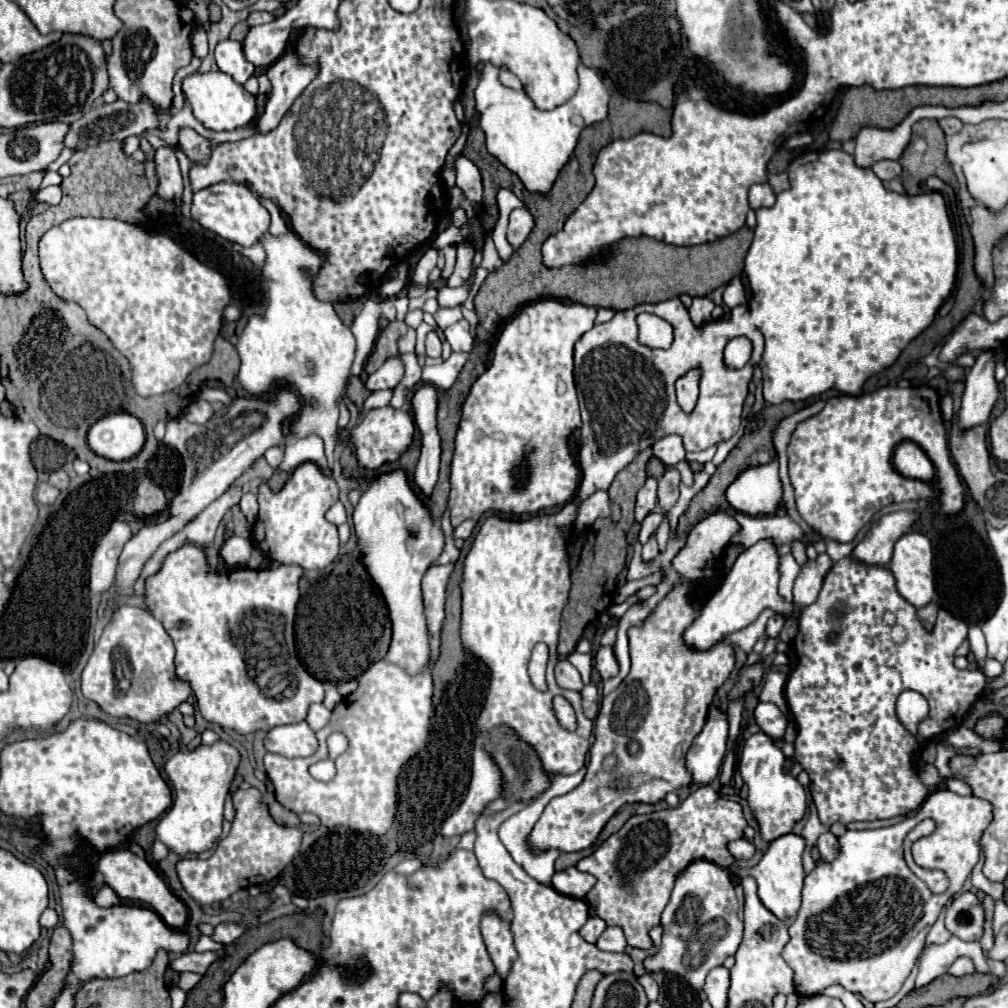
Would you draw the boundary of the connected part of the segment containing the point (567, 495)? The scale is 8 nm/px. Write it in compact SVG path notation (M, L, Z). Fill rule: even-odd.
M544 299L527 304L502 328L500 338L496 342L494 348L494 358L490 368L474 382L464 406L462 406L462 420L460 420L460 428L458 428L458 436L456 436L456 448L454 448L454 460L452 460L452 474L450 474L450 518L452 518L452 526L456 528L458 524L462 524L464 520L478 520L484 512L488 510L500 510L500 512L510 512L510 514L536 514L542 508L552 508L552 506L560 506L566 504L578 488L580 482L580 466L572 454L572 442L570 436L580 430L580 410L578 410L578 398L576 398L576 388L574 388L574 378L572 378L572 352L574 352L574 344L576 340L594 326L594 318L596 318L596 310L588 308L578 303L564 303L560 300Z

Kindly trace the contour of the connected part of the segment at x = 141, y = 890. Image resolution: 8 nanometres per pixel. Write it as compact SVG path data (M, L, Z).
M130 850L120 852L108 852L98 862L98 872L102 874L102 882L110 886L120 900L142 900L156 908L156 912L162 916L162 920L176 930L182 930L188 920L186 906L168 890L168 886L162 882L162 878L154 872L154 868L144 860L132 854Z

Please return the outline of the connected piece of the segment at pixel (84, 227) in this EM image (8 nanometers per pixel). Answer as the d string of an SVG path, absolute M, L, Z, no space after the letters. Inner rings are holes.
M70 218L66 222L58 224L58 226L52 226L42 236L42 240L40 240L40 266L42 266L42 272L44 272L44 276L48 280L48 284L52 286L52 290L60 298L74 300L76 304L80 304L86 310L86 314L88 314L88 322L94 324L96 328L100 328L110 338L114 348L128 358L128 362L132 366L132 386L136 388L136 392L140 396L148 398L148 396L164 394L168 390L178 388L194 368L198 368L198 366L202 366L202 364L206 364L210 360L212 348L214 348L214 340L216 340L216 336L220 334L220 328L222 328L222 312L224 312L224 308L230 302L228 282L226 282L222 272L218 272L218 270L202 264L200 260L196 260L192 254L188 254L182 246L178 246L166 234L150 232L144 226L128 224L128 222L122 222L122 220L110 220L110 218Z

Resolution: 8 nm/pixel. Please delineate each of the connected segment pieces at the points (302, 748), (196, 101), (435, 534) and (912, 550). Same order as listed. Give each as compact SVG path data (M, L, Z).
M308 722L276 726L266 734L264 744L268 752L282 754L286 758L306 758L312 756L318 748L316 732L308 726Z
M206 72L206 74L190 74L182 82L182 92L192 106L196 120L200 120L208 130L222 132L222 130L236 130L242 126L252 124L256 116L256 98L244 90L242 84L234 82L232 76L224 72Z
M402 470L382 474L368 486L354 510L354 528L358 534L362 562L380 588L390 610L394 634L386 660L402 666L408 674L418 674L426 670L430 660L420 582L424 572L444 550L444 532L418 500Z
M910 532L896 542L892 562L888 564L894 572L898 592L916 608L930 604L936 596L932 558L928 536Z

